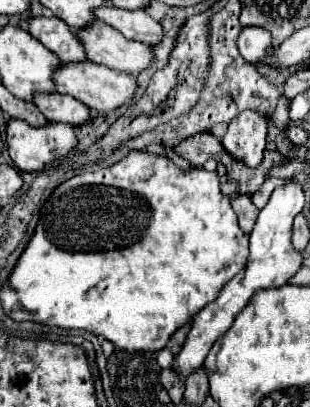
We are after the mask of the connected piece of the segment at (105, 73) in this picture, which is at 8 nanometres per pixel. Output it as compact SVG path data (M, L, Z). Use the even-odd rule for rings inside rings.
M91 61L61 63L59 69L53 73L53 83L59 93L67 93L67 95L75 97L77 101L85 103L89 109L95 109L97 113L109 113L109 111L121 107L135 93L135 77L121 75L115 69L109 69L105 65L97 65Z

